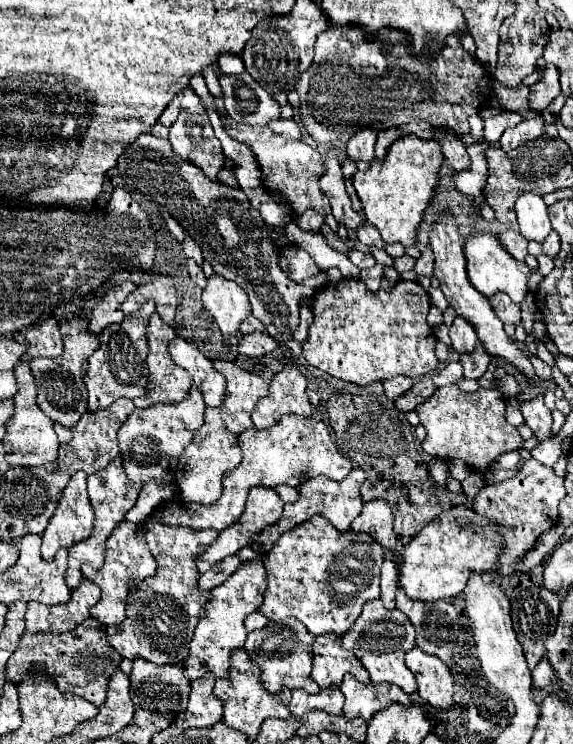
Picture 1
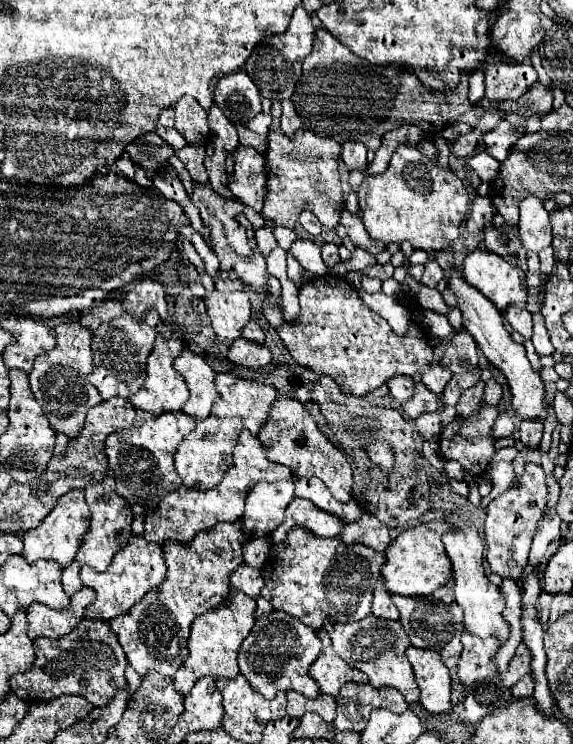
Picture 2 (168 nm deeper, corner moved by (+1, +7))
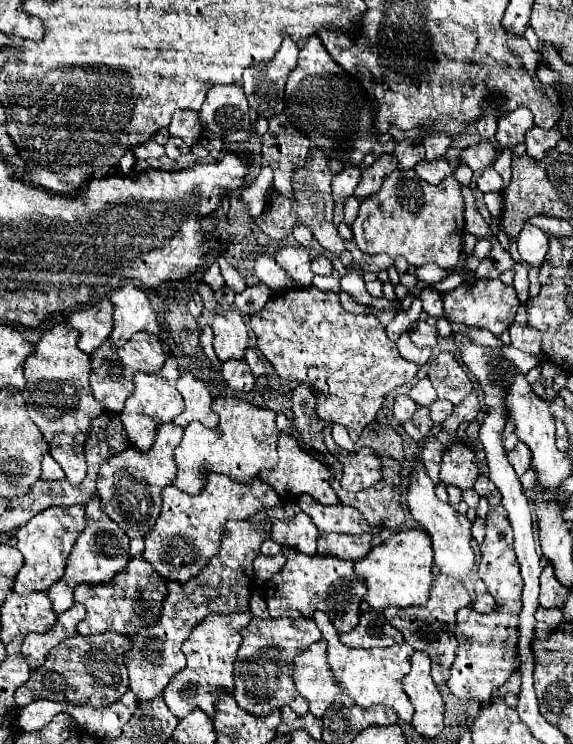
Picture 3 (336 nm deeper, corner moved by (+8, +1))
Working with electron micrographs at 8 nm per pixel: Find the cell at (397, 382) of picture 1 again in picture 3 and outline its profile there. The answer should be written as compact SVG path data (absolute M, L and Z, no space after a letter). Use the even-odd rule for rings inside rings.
M397 395L397 397L395 397L393 415L395 415L395 419L397 419L401 425L413 417L415 409L417 409L417 403L413 403L411 397L407 397L407 395Z

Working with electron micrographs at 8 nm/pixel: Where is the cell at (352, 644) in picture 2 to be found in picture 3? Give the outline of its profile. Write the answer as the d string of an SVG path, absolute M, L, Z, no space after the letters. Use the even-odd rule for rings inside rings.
M315 611L313 621L317 623L317 627L323 633L323 639L327 641L327 663L331 667L331 673L335 677L337 687L349 695L359 707L369 707L369 705L387 705L391 709L395 709L395 713L399 715L399 719L403 723L411 723L411 703L407 701L407 695L403 691L401 679L403 675L407 675L407 671L411 669L411 655L413 649L403 641L401 645L393 645L393 647L377 647L377 649L351 649L345 647L339 641L339 633L333 629L331 621L327 619L327 615L323 611Z

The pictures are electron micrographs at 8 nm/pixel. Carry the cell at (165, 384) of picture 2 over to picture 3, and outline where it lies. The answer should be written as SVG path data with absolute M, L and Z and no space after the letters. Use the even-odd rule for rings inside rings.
M169 356L163 369L157 375L147 375L139 373L135 375L135 391L133 395L125 401L125 409L121 411L121 421L127 431L127 437L131 445L139 451L149 451L149 447L155 443L157 427L161 423L173 421L175 415L183 413L183 399L181 393L167 380L176 380L180 375L179 365L175 357Z

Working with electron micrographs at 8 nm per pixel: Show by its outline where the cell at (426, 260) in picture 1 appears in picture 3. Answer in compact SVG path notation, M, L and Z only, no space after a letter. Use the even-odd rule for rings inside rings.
M423 289L419 293L419 297L423 301L423 311L429 317L435 317L435 319L441 319L443 317L443 301L441 301L439 291L435 291L435 289Z

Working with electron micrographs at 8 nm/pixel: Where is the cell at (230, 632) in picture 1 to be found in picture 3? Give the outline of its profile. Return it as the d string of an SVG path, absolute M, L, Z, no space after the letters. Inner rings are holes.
M215 615L205 617L191 633L191 637L183 643L183 653L187 657L187 667L179 671L171 683L163 691L163 701L171 709L177 719L187 717L195 707L199 707L209 717L215 715L215 705L219 699L219 691L233 693L233 663L237 657L237 649L241 645L241 629L247 627L251 615Z

